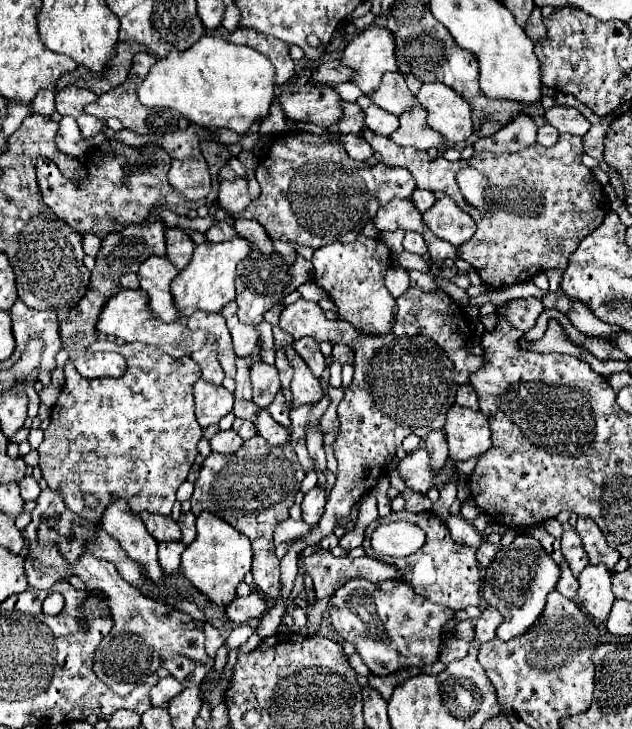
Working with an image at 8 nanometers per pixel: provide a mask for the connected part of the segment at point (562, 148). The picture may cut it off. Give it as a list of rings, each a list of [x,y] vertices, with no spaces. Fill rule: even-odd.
[[[369,128],[363,130],[363,138],[387,166],[407,168],[417,180],[417,188],[447,194],[475,220],[477,232],[459,246],[459,258],[469,262],[489,288],[529,282],[535,274],[551,268],[565,270],[569,254],[577,250],[587,234],[601,226],[605,214],[611,210],[603,186],[581,162],[581,136],[561,134],[551,148],[533,144],[515,154],[481,152],[459,162],[449,162],[443,156],[429,158],[427,152],[417,148],[397,146],[393,140],[373,134]],[[463,168],[475,168],[489,180],[485,202],[491,212],[483,214],[463,198],[457,186],[457,172]]]

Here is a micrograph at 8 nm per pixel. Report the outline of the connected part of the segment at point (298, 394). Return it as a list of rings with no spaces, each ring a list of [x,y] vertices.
[[[287,346],[285,350],[291,356],[289,362],[291,362],[293,370],[295,370],[293,382],[291,382],[291,394],[293,394],[291,404],[293,404],[293,408],[317,404],[323,398],[323,390],[321,390],[319,380],[309,372],[309,368],[305,368],[305,362],[293,352],[291,346]]]

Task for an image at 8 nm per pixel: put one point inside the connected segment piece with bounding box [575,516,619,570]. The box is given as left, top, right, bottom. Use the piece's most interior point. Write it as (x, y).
(598, 550)

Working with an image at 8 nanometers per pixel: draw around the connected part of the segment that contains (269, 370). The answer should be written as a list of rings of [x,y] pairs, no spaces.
[[[259,362],[251,368],[251,382],[253,382],[253,404],[257,408],[267,408],[275,394],[281,390],[277,368],[265,362]]]

